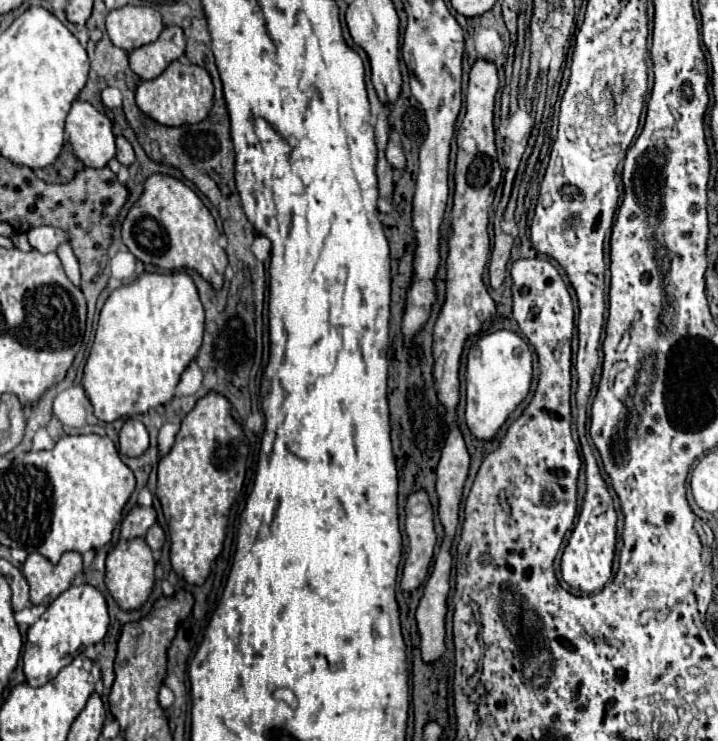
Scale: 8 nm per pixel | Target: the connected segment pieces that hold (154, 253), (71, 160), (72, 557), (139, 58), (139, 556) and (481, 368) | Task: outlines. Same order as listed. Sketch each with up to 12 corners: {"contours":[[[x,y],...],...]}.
{"contours":[[[151,175],[121,225],[143,265],[223,287],[227,255],[197,193]],[[67,143],[59,159],[35,169],[45,183],[69,183],[83,163]],[[69,551],[57,565],[31,553],[21,567],[33,605],[49,605],[83,571]],[[165,27],[155,43],[129,53],[141,79],[159,77],[185,53],[181,27]],[[145,539],[119,541],[105,583],[123,611],[139,609],[155,583]],[[513,331],[467,355],[465,421],[491,441],[531,387],[531,353]]]}

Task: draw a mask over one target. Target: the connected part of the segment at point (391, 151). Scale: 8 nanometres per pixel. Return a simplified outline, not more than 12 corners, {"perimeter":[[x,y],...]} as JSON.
{"perimeter":[[393,141],[387,147],[387,161],[405,167],[403,151]]}

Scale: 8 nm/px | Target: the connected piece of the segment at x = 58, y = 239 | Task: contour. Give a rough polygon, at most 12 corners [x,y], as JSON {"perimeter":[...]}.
{"perimeter":[[37,227],[27,233],[41,253],[57,251],[69,235],[57,227]]}

